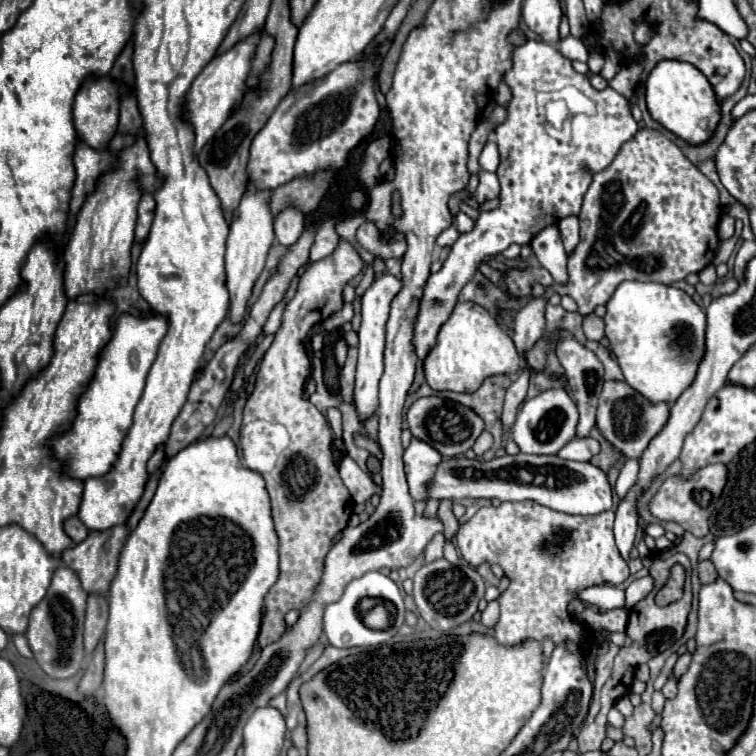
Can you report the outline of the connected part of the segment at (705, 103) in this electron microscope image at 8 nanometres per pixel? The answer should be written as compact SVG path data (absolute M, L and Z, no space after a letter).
M662 60L646 82L646 104L656 122L692 146L706 144L722 118L722 108L708 78L688 62Z

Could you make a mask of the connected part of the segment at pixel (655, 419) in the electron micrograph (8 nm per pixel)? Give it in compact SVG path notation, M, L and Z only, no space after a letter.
M606 382L598 400L598 412L596 412L596 426L600 428L602 436L614 444L624 456L626 456L626 464L620 470L618 482L614 486L618 498L624 498L624 494L630 490L630 486L636 482L636 474L638 474L638 460L644 452L644 448L648 446L648 442L662 430L662 426L668 420L668 404L648 404L648 400L644 400L636 390L628 388L628 384L624 382Z

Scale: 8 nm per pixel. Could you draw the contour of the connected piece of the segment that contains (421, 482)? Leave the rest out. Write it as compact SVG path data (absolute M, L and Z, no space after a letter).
M412 438L410 446L404 450L404 470L410 486L410 496L414 500L426 502L428 482L434 476L434 468L440 464L440 454L426 442Z

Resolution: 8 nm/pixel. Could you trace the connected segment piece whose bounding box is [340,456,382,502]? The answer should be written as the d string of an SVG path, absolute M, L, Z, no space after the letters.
M350 456L340 462L340 478L350 490L354 502L368 502L374 494L382 494L382 486L372 480L372 476L362 470Z

